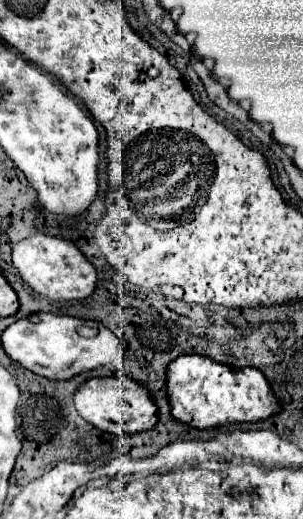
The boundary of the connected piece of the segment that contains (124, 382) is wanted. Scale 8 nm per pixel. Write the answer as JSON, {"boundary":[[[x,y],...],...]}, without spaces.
{"boundary":[[[124,375],[94,377],[82,383],[80,389],[76,391],[76,409],[88,423],[108,433],[140,433],[152,429],[158,423],[158,415],[156,415],[158,407],[152,395],[146,391],[144,385]]]}

